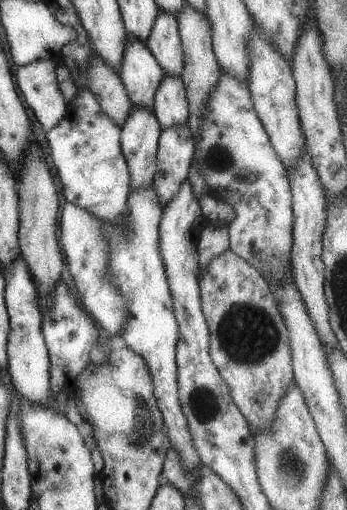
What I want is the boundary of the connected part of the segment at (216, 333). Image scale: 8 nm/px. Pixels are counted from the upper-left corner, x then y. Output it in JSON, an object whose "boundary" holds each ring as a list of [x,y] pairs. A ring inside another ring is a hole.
{"boundary":[[[231,250],[223,251],[219,257],[211,259],[211,263],[207,263],[207,267],[203,267],[203,275],[198,275],[198,288],[200,291],[200,308],[206,321],[208,329],[208,352],[213,362],[213,365],[217,368],[219,375],[223,378],[223,381],[227,384],[230,392],[231,400],[237,406],[237,409],[241,412],[246,419],[251,431],[256,432],[263,427],[267,427],[271,423],[271,419],[275,419],[275,407],[279,403],[279,399],[283,399],[287,387],[295,385],[293,379],[290,347],[288,340],[288,331],[286,325],[283,323],[283,318],[277,305],[275,305],[275,299],[273,299],[273,293],[269,289],[268,283],[263,279],[263,276],[259,274],[254,267],[249,265],[246,261],[235,255]]]}

